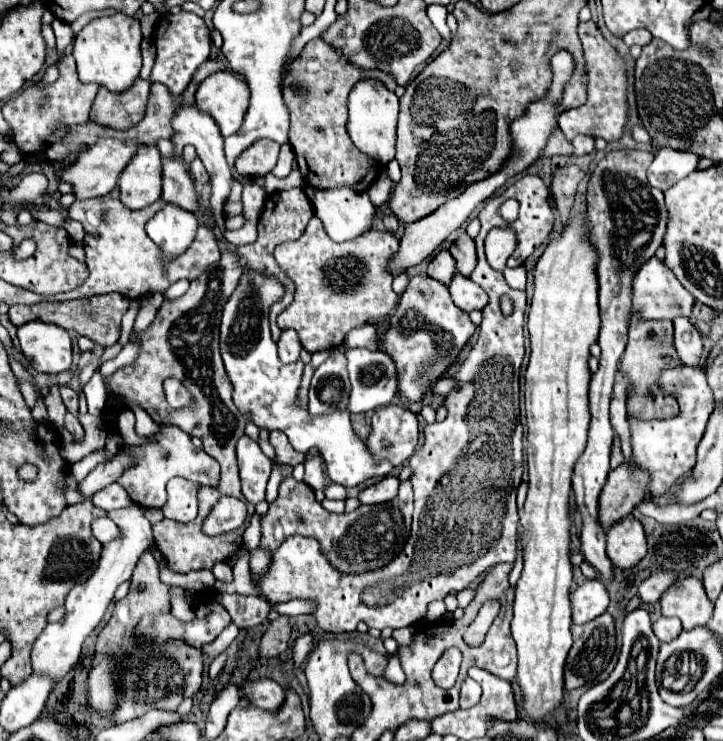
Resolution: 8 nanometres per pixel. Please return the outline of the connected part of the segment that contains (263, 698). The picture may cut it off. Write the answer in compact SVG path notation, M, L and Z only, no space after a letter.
M264 677L256 681L246 681L242 685L242 693L250 701L250 705L266 711L276 711L284 701L284 689L276 681Z

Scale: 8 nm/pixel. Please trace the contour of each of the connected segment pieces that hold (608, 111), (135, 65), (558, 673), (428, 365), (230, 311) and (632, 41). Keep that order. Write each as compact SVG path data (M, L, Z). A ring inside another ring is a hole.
M592 19L578 25L578 35L580 35L584 59L586 59L584 73L586 73L586 83L588 83L588 99L584 105L564 111L558 119L558 125L568 141L572 141L580 133L590 135L590 137L602 137L608 143L618 141L628 123L626 61L620 57L616 47L604 39L604 35L600 33L598 25Z
M114 13L114 15L92 19L78 33L76 43L74 43L74 59L78 65L80 81L104 85L110 91L128 89L142 69L140 43L142 43L142 31L140 31L138 19L124 15L124 13Z
M574 213L566 223L564 231L548 243L534 269L534 297L530 303L528 331L530 331L530 363L526 369L526 425L528 425L528 497L520 515L522 525L522 553L524 569L516 585L512 637L518 647L518 673L516 681L522 691L524 711L542 721L554 713L564 699L564 663L572 647L570 633L570 585L572 585L572 563L570 563L570 493L574 465L580 453L586 449L590 409L588 409L588 387L592 371L588 367L590 347L598 341L600 317L598 317L598 251L590 241L590 225L586 213Z
M412 277L410 285L406 287L402 299L398 301L396 313L390 317L390 329L384 337L378 337L380 349L386 351L398 369L398 389L410 399L418 401L426 395L426 387L442 377L446 367L458 357L460 349L476 331L470 315L458 305L452 303L448 287L440 281L432 281L432 277ZM448 337L450 343L446 347L446 355L440 349L440 341Z
M244 273L236 291L224 305L222 325L220 325L220 353L228 371L228 377L234 385L234 403L240 413L252 413L252 421L258 427L280 429L288 435L290 445L306 453L312 445L316 445L328 465L328 475L334 483L344 487L356 487L370 477L386 477L392 473L392 465L388 461L376 465L366 449L364 441L360 441L350 423L350 413L336 411L332 415L312 417L308 409L296 403L296 393L302 377L304 363L296 361L292 365L282 365L276 353L276 343L270 337L268 327L268 311L274 301L278 301L284 293L284 287L274 277Z
M636 29L636 31L630 31L624 35L624 41L628 45L646 45L652 38L651 33L648 33L646 29Z

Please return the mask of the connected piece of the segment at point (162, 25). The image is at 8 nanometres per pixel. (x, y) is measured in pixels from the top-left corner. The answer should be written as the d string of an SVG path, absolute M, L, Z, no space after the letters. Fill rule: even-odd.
M180 11L178 15L166 13L158 19L154 31L154 45L156 45L156 63L150 81L158 81L166 85L172 97L182 97L198 67L210 59L210 47L212 47L210 29L206 27L204 19L194 13L186 13L186 11Z

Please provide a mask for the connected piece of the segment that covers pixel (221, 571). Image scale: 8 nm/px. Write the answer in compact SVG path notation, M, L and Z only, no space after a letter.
M216 563L214 569L212 569L212 573L214 573L214 577L218 581L224 581L224 583L232 581L232 567L228 563Z

